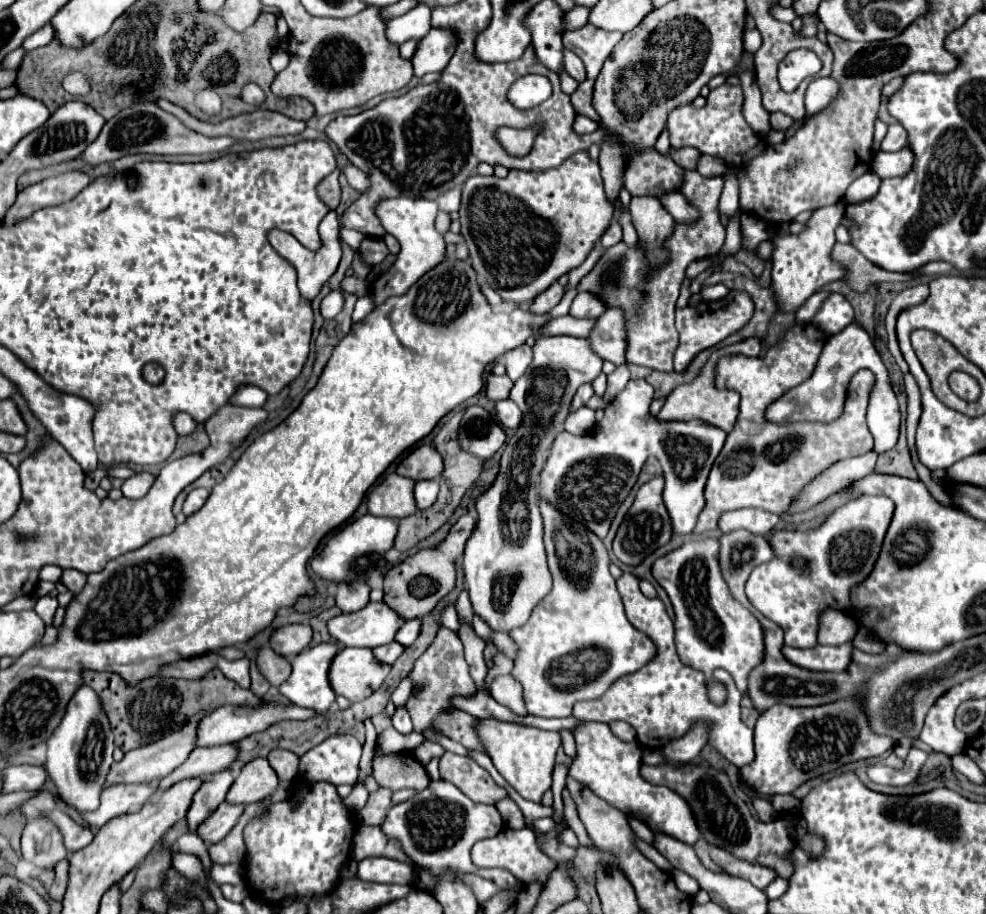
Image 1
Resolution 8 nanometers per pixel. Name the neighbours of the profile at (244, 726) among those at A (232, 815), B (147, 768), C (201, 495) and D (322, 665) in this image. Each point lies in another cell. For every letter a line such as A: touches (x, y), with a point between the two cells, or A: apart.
A: apart
B: touches (195, 729)
C: apart
D: touches (306, 707)

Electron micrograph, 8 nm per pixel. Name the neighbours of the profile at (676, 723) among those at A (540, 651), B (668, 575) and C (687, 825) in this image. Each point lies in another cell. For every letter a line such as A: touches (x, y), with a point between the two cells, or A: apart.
A: touches (627, 673)
B: touches (679, 655)
C: touches (594, 720)

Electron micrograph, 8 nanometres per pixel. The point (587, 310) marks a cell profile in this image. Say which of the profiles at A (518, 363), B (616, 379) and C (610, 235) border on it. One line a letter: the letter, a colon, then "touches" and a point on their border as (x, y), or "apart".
A: apart
B: apart
C: apart

